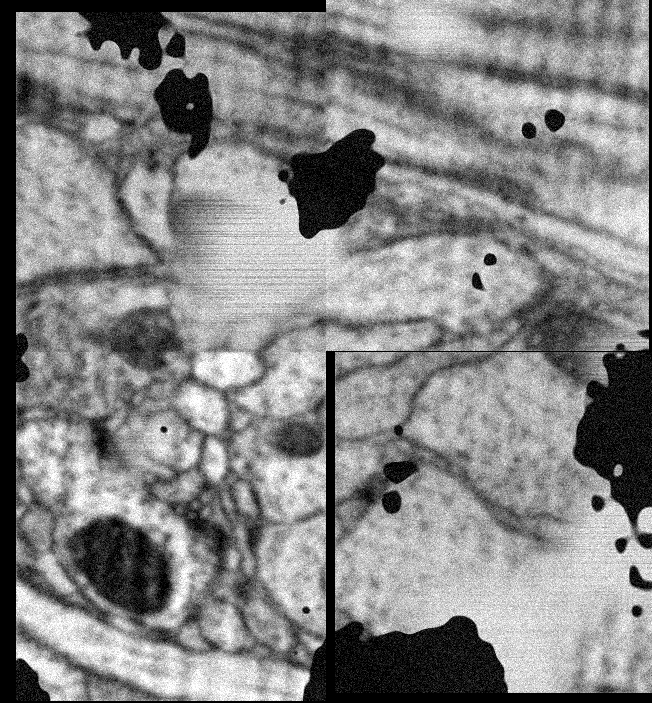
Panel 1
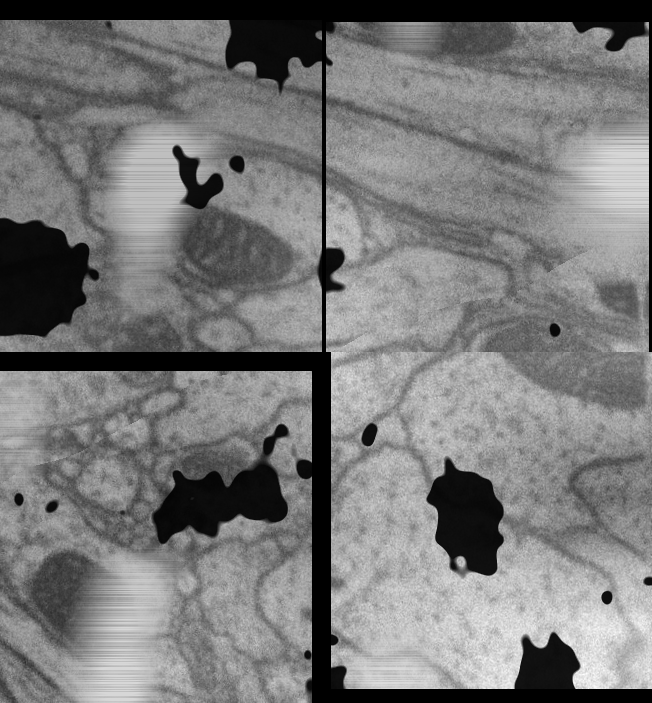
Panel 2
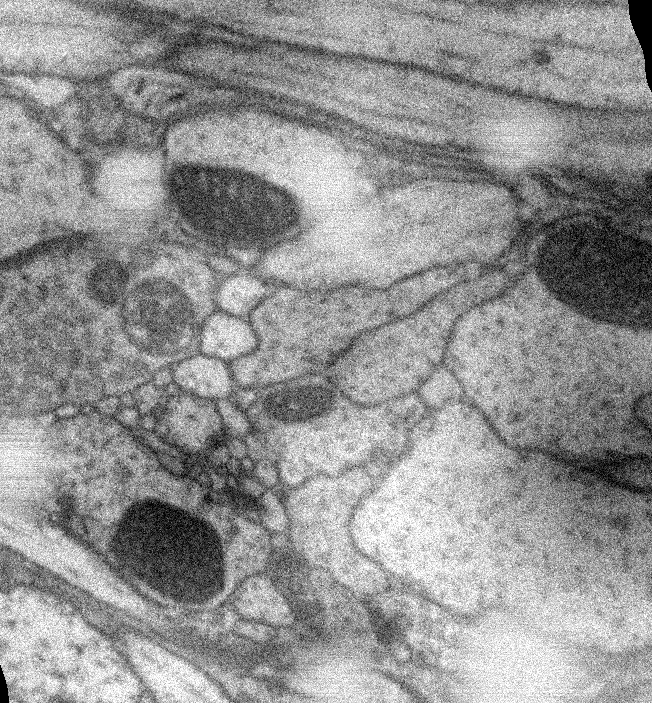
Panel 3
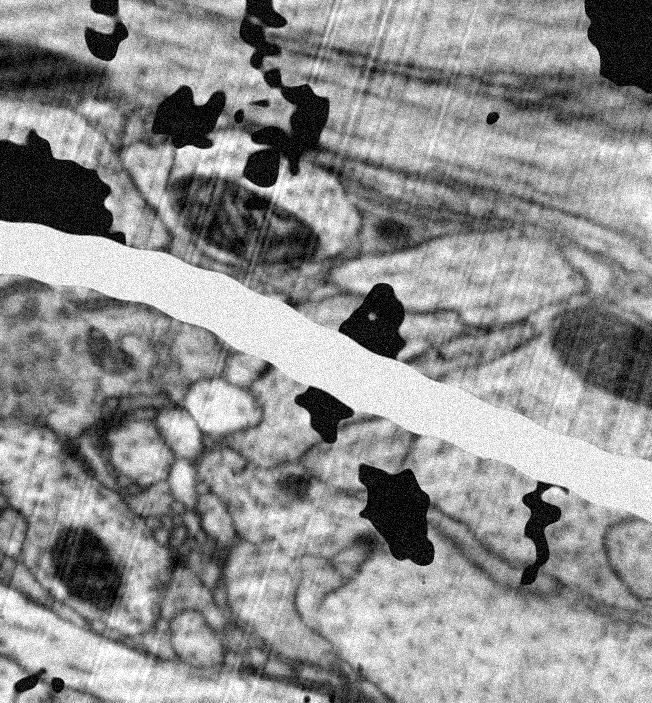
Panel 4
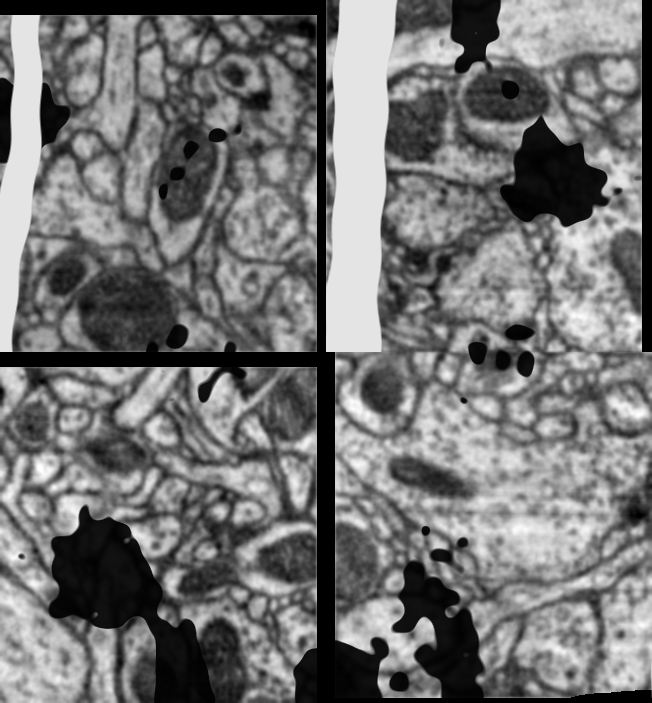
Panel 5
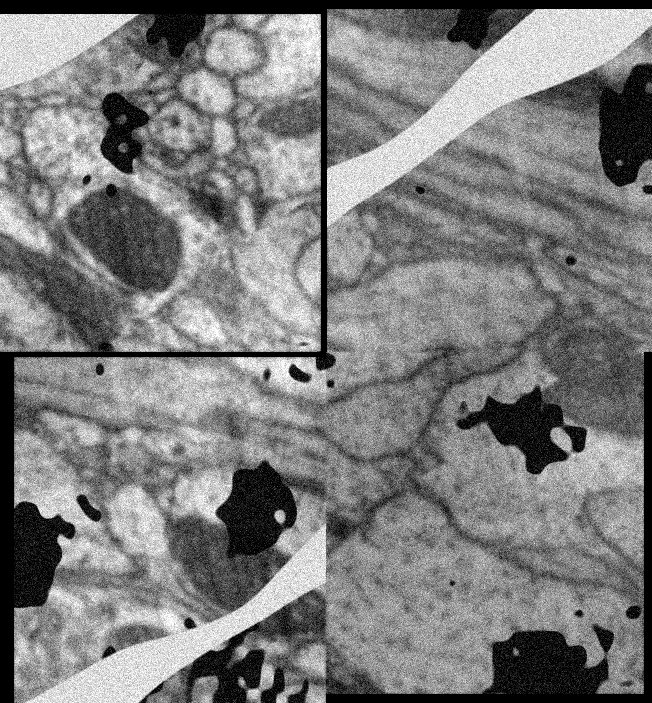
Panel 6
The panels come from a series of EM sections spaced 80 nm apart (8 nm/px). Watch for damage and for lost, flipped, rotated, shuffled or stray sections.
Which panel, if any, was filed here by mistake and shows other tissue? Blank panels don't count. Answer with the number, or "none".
5

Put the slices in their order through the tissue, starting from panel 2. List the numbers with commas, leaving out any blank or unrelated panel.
2, 3, 6, 1, 4

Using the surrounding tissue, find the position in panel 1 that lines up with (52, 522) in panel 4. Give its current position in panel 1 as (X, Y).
(82, 515)

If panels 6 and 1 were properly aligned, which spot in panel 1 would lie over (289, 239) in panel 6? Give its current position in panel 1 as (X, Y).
(309, 544)

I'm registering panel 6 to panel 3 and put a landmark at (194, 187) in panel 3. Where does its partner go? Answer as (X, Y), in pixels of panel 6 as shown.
(199, 546)

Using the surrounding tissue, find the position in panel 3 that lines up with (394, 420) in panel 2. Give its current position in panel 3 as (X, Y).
(445, 370)

